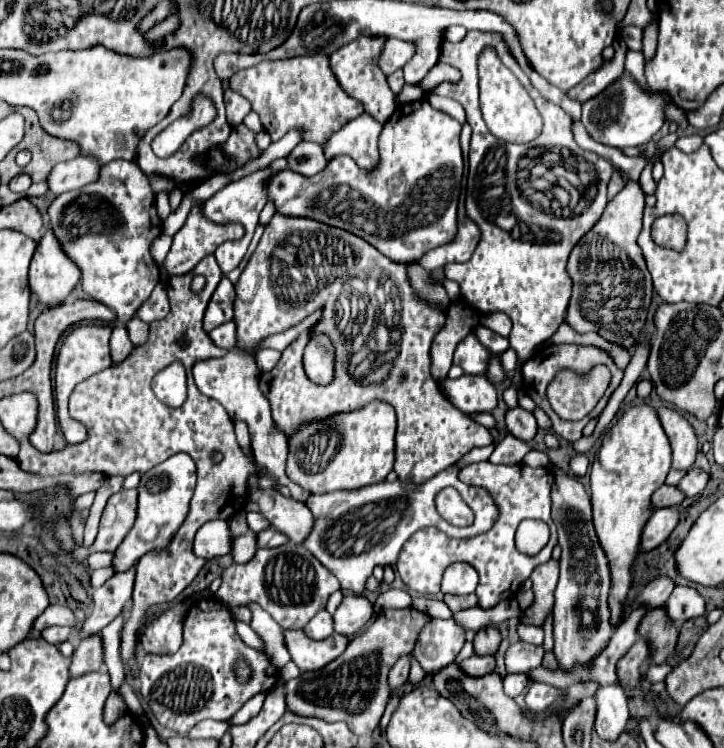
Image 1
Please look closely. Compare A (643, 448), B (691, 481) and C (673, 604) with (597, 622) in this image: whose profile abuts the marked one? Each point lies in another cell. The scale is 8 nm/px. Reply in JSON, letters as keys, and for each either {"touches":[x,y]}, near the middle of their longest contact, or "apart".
{"A":{"touches":[606,559]},"B":"apart","C":"apart"}

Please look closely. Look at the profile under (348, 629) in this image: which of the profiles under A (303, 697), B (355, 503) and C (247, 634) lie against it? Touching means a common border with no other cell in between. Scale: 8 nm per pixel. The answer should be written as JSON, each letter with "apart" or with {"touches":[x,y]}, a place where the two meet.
{"A":{"touches":[364,628]},"B":{"touches":[352,592]},"C":"apart"}

